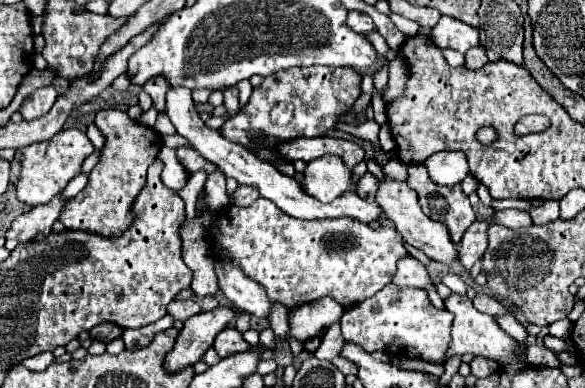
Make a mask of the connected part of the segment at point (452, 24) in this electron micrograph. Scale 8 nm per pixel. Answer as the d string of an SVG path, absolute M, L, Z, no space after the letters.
M441 16L437 26L431 30L431 40L439 48L453 48L465 54L469 48L479 46L479 32L477 28L463 24L461 20Z

